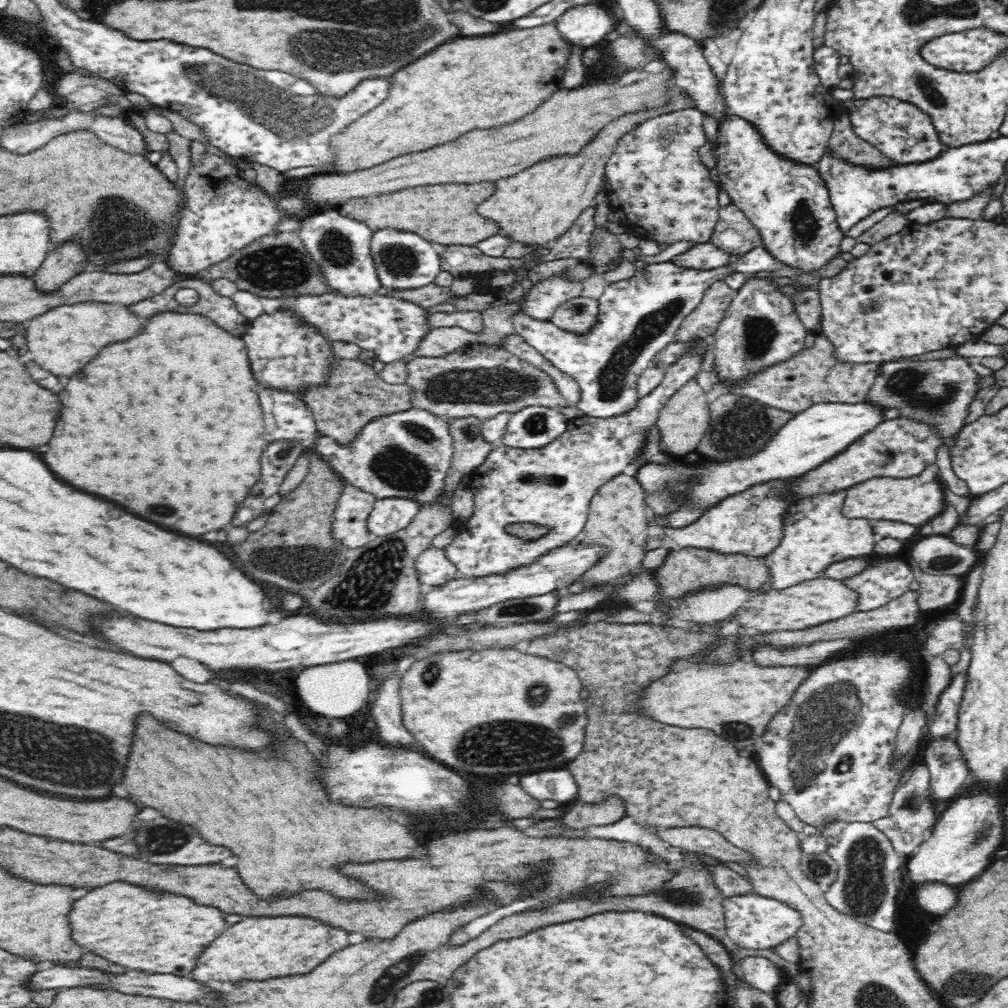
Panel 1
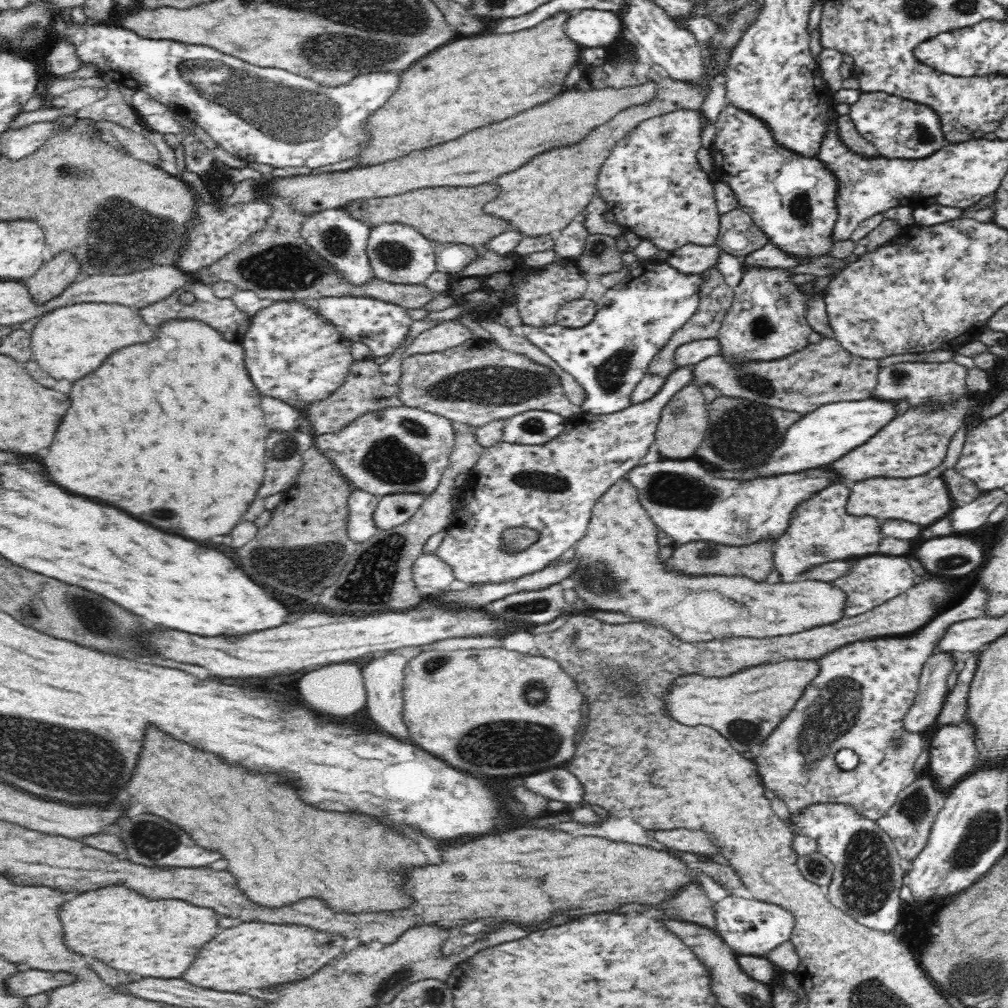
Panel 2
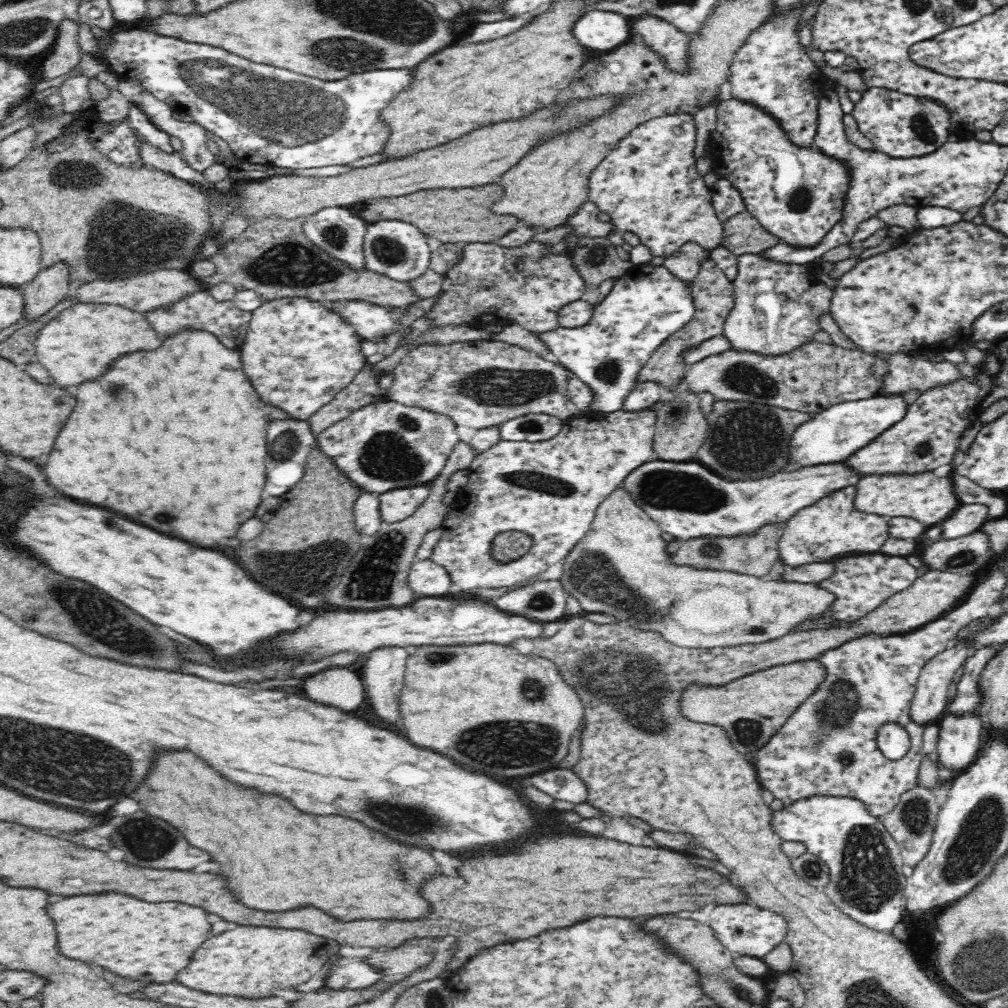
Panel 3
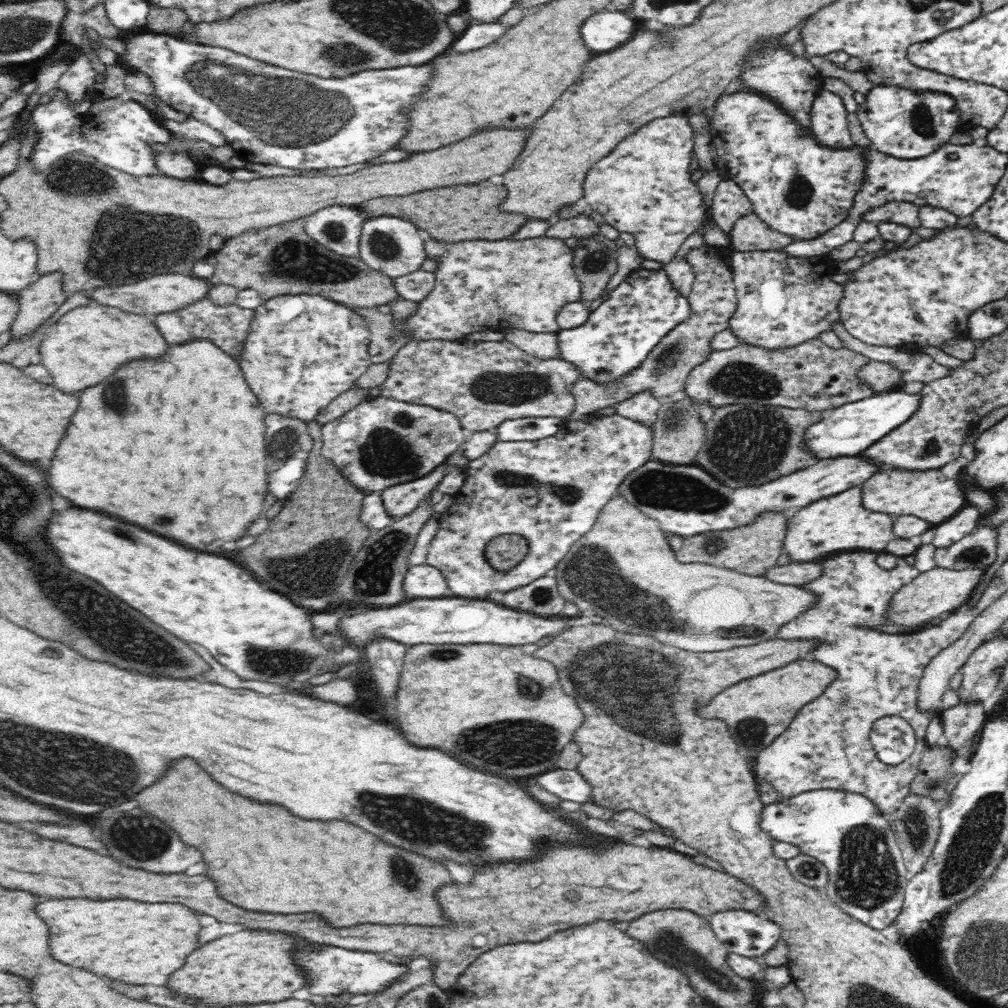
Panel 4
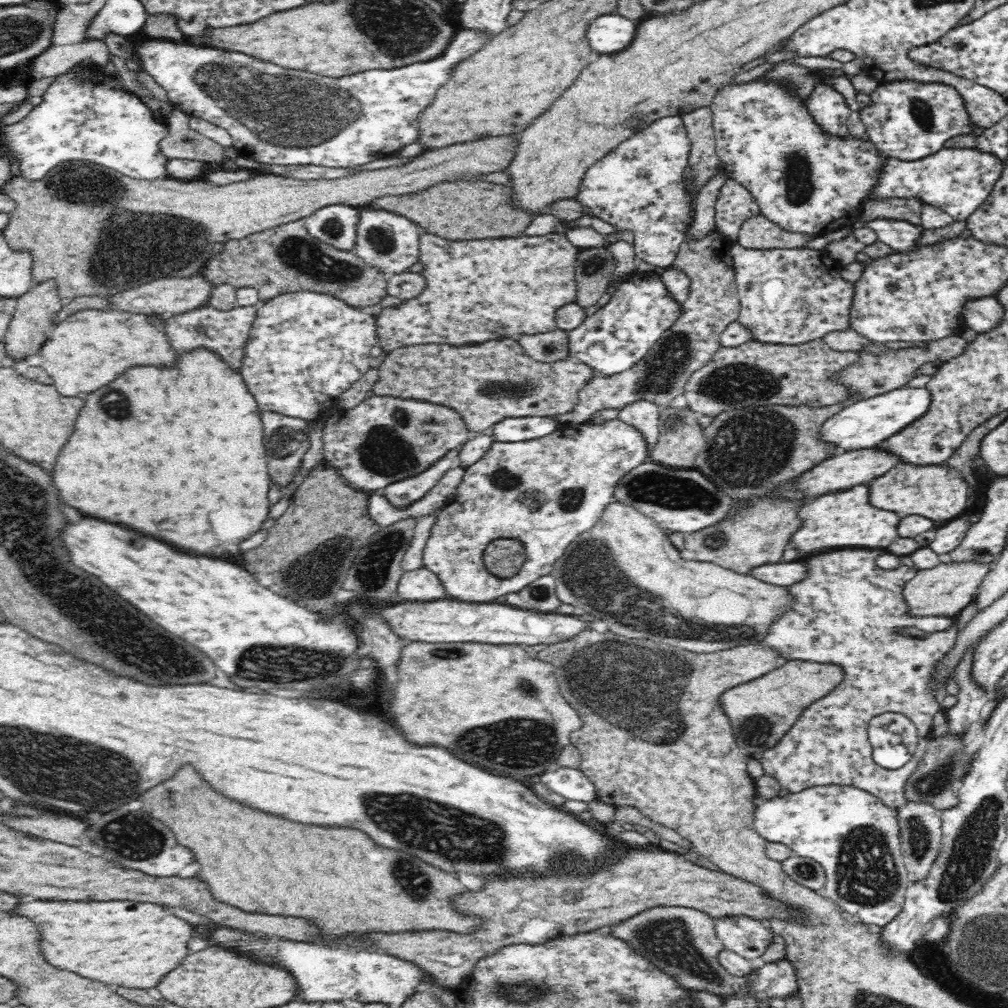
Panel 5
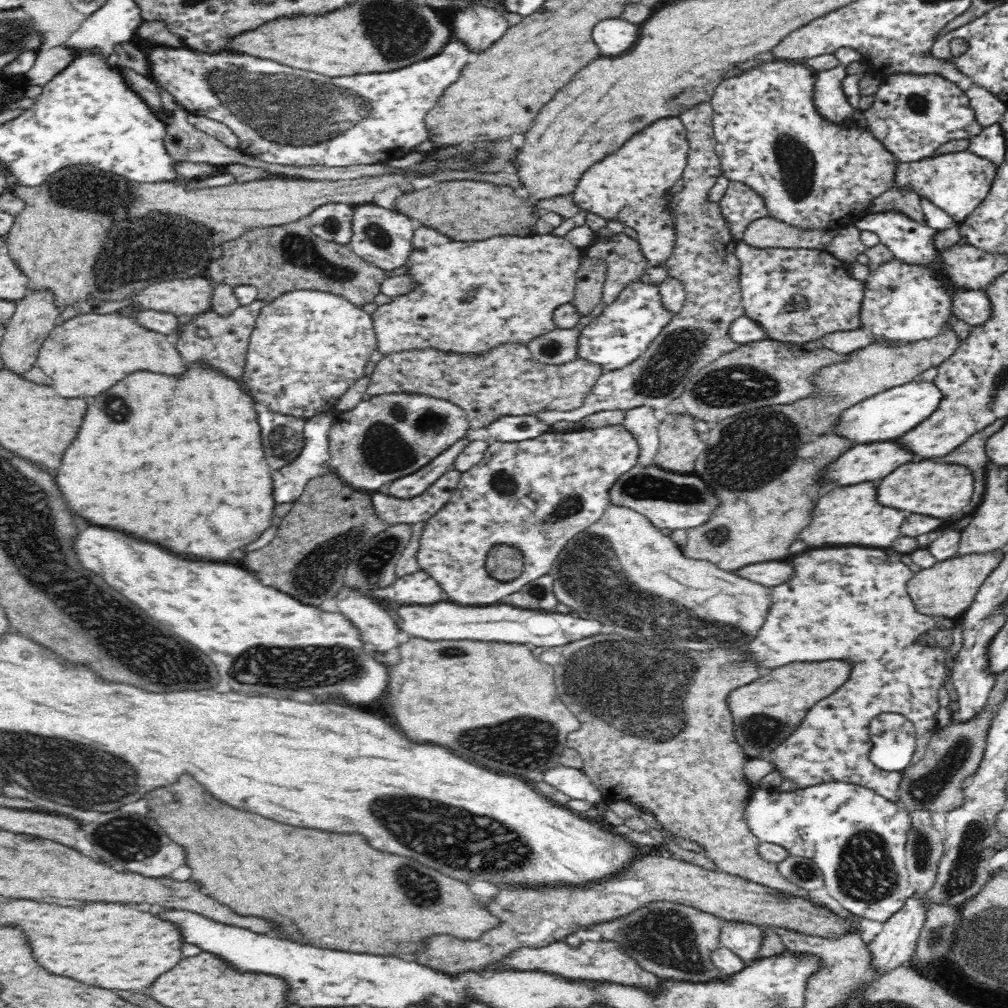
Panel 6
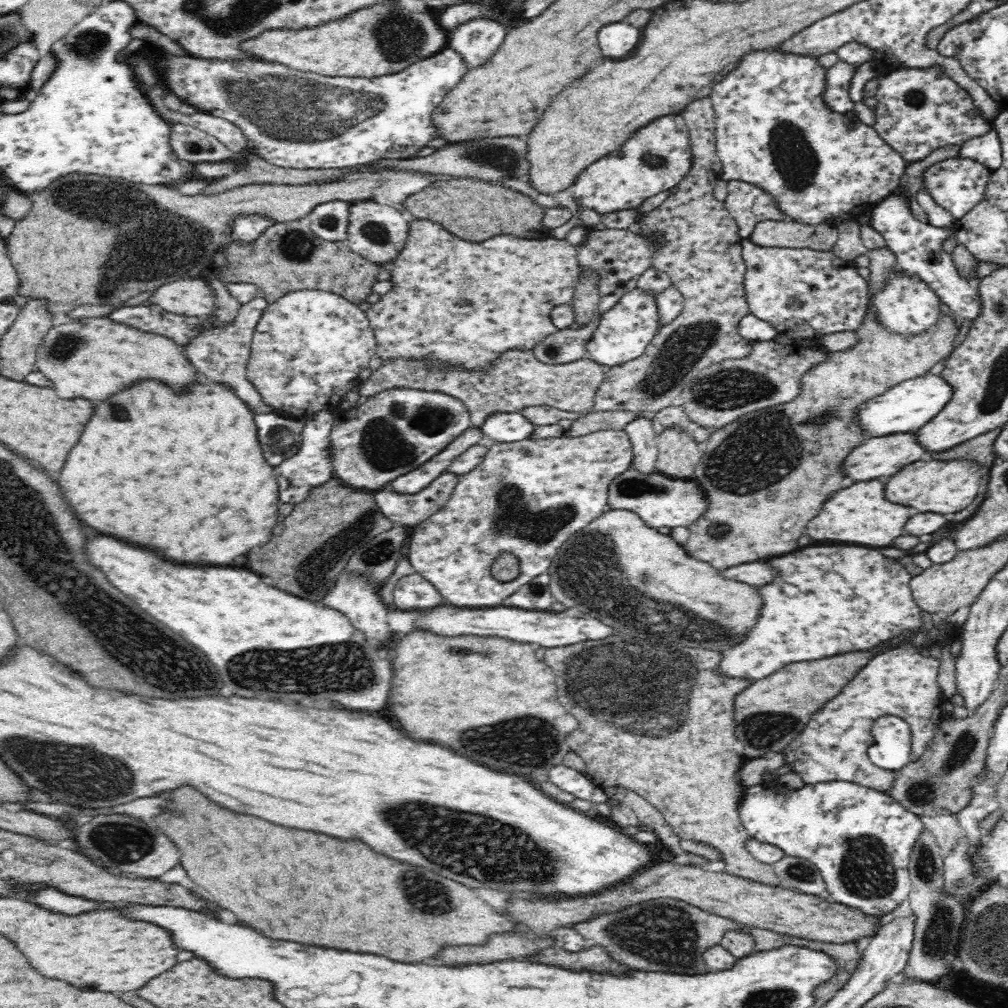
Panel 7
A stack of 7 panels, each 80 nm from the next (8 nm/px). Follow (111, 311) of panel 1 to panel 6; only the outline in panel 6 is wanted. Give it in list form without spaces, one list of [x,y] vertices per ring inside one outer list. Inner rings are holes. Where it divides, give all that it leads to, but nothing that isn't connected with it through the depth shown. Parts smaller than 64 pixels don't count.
[[[118,312],[104,315],[86,313],[68,319],[62,325],[56,325],[39,348],[36,366],[52,379],[54,390],[66,398],[98,396],[104,390],[112,388],[116,382],[124,380],[128,374],[140,370],[166,376],[180,376],[186,372],[186,366],[172,336],[147,330],[139,326],[134,319],[118,315]]]

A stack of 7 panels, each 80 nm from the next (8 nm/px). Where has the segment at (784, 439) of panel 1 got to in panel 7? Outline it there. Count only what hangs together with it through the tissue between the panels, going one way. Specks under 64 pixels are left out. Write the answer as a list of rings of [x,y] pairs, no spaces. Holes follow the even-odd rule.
[[[930,372],[889,388],[877,397],[858,405],[859,424],[865,430],[867,438],[874,436],[888,436],[896,432],[917,432],[932,417],[935,417],[951,401],[953,386],[941,375]]]

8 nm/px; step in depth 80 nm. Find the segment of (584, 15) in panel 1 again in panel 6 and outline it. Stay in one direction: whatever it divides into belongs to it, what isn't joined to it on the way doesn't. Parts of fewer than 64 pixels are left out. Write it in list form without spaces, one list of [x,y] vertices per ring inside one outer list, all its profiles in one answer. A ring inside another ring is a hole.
[[[609,18],[598,22],[592,36],[602,57],[619,57],[634,46],[639,27],[622,18]]]

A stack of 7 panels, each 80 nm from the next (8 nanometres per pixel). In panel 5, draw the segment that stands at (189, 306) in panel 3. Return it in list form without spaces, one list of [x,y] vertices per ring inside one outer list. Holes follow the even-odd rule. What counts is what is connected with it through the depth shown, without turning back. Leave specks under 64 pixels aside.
[[[206,304],[190,312],[166,316],[164,332],[172,342],[174,350],[184,354],[190,350],[208,349],[218,355],[230,370],[234,369],[234,371],[240,372],[245,346],[260,304],[236,306],[229,311],[221,311]]]

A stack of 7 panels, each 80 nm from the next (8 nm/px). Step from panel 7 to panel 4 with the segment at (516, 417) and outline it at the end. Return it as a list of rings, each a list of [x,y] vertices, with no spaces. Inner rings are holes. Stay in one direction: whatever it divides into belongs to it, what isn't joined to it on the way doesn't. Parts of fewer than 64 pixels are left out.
[[[526,417],[505,420],[494,428],[498,441],[518,442],[548,438],[558,432],[563,419],[558,417]]]

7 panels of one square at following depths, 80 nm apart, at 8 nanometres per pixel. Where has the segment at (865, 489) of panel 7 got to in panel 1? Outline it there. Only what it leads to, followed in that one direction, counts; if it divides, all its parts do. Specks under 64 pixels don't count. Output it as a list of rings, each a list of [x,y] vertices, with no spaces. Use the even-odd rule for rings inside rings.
[[[834,490],[804,496],[789,506],[785,514],[782,540],[767,554],[773,588],[788,588],[812,578],[822,577],[822,572],[834,562],[872,554],[876,546],[872,524],[864,518],[844,518],[842,504],[845,498],[845,490]]]

